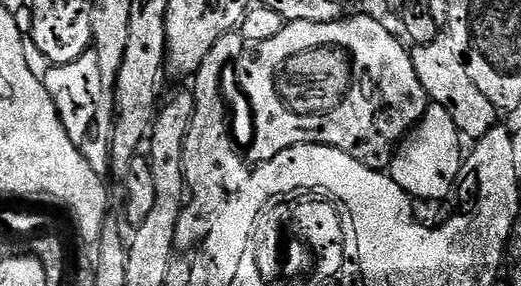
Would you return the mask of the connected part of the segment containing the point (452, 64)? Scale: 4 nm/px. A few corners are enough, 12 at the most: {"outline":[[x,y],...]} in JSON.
{"outline":[[452,34],[416,45],[415,74],[432,103],[476,142],[499,109],[471,82]]}

